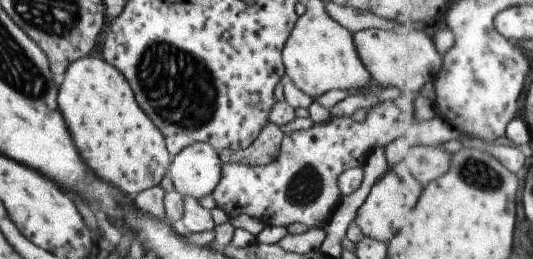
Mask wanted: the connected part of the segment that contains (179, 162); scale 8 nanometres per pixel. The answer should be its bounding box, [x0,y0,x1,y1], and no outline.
[167,142,221,199]

